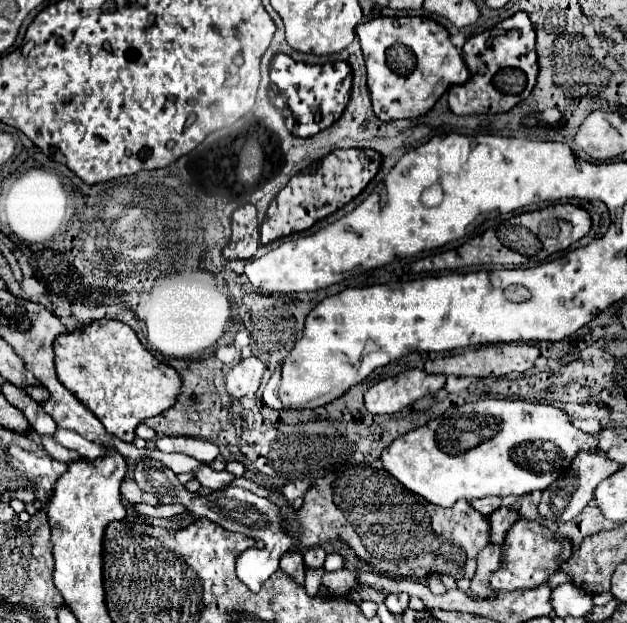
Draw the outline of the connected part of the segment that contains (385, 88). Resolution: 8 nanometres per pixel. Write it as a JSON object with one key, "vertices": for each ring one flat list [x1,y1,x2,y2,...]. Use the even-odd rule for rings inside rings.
{"vertices":[[378,17,356,27,368,69,372,107,380,121,414,119,428,113,454,85,466,83,470,71,450,43,448,31,424,17]]}

